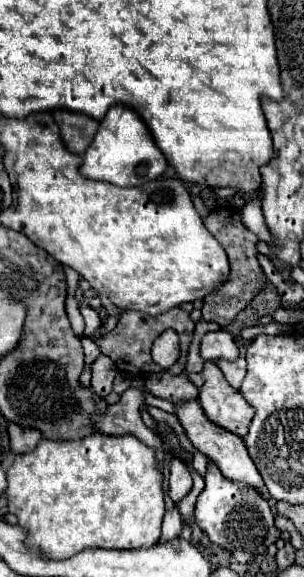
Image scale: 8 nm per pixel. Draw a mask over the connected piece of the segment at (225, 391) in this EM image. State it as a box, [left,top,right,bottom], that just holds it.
[198,361,254,437]

